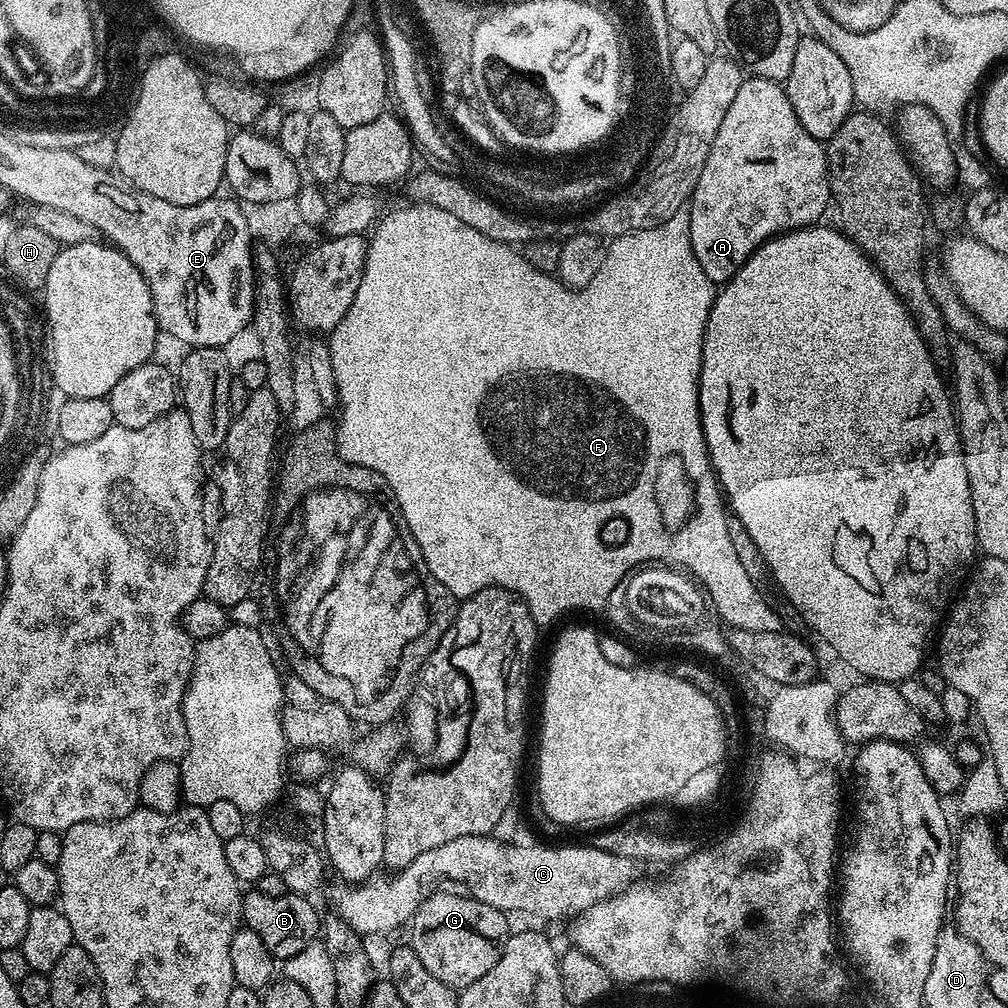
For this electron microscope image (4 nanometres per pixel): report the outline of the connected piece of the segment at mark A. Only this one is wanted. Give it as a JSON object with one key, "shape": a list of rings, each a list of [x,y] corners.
{"shape":[[[761,76],[745,79],[734,102],[730,102],[730,110],[726,110],[726,118],[722,118],[722,126],[718,126],[718,134],[714,134],[710,154],[706,154],[702,174],[698,178],[696,189],[692,192],[692,199],[687,205],[690,214],[690,246],[694,250],[694,258],[698,258],[698,266],[706,270],[706,278],[710,278],[713,284],[723,286],[765,242],[772,240],[775,236],[781,236],[784,232],[813,227],[819,221],[816,219],[827,208],[830,208],[830,193],[828,190],[828,153],[825,145],[814,139],[802,126],[802,122],[798,122],[798,114],[794,114],[794,106],[790,106],[787,91],[777,81],[764,80]]]}

